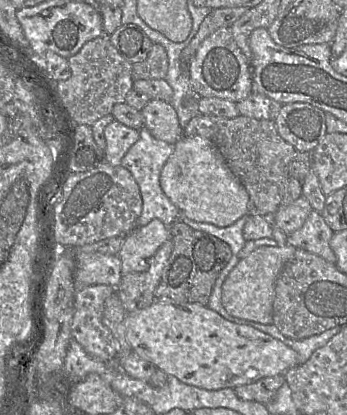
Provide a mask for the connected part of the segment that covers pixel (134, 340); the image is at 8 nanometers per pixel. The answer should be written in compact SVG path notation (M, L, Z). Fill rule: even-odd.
M155 299L146 308L126 313L126 337L132 350L157 369L174 376L181 382L207 390L236 388L262 378L284 373L298 365L297 353L283 342L249 325L233 323L220 314L198 303Z

